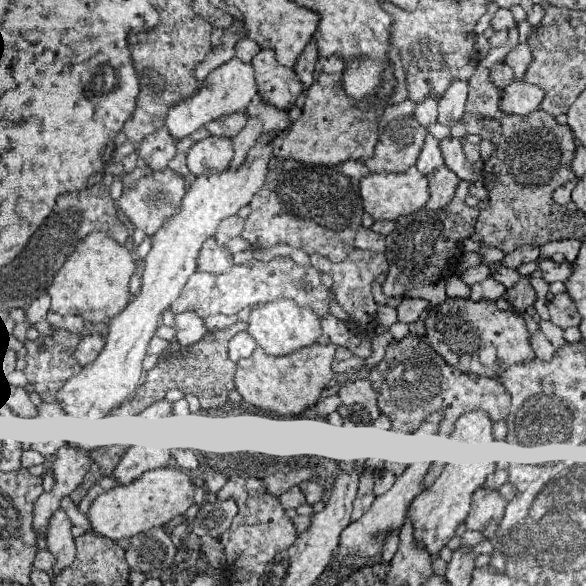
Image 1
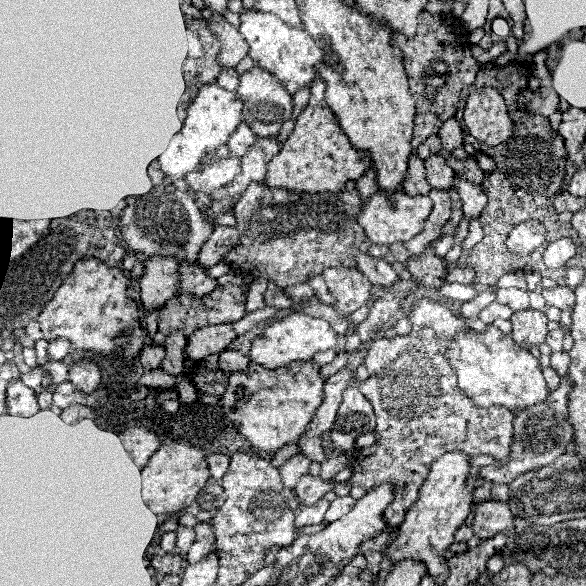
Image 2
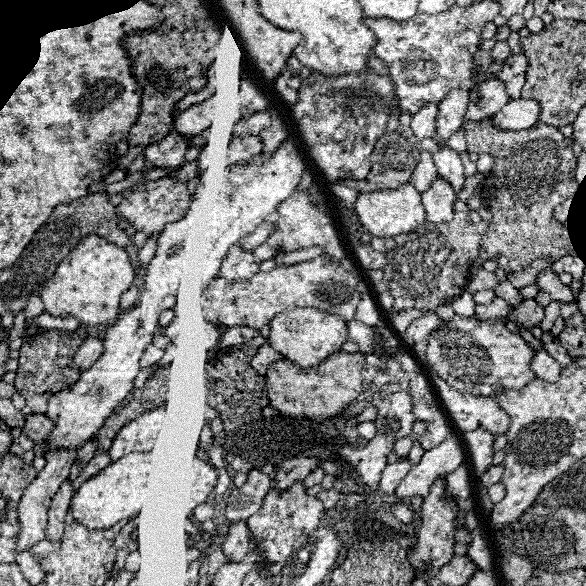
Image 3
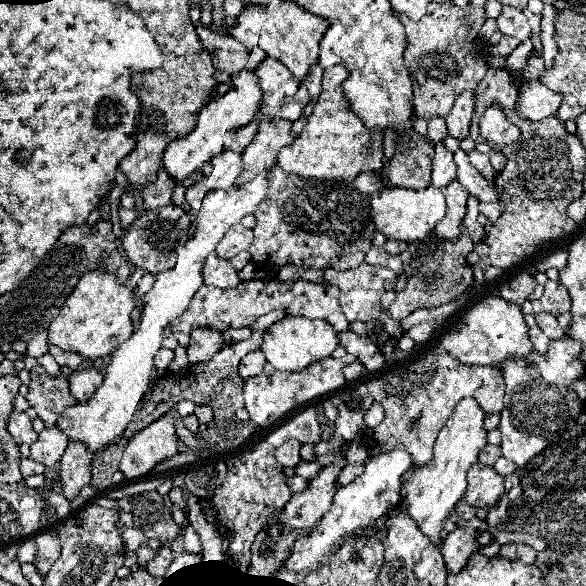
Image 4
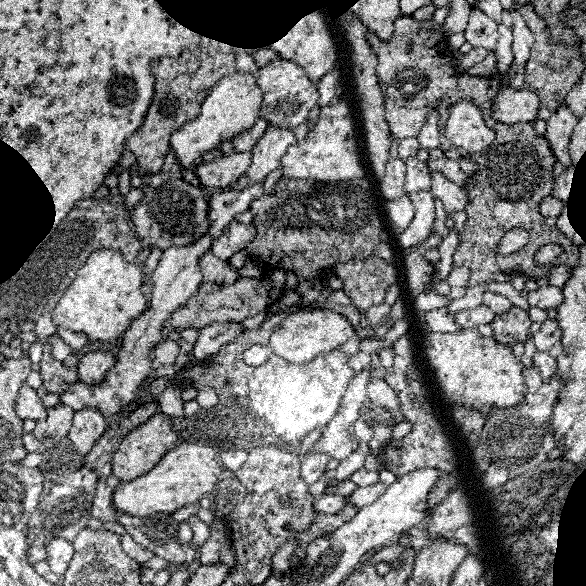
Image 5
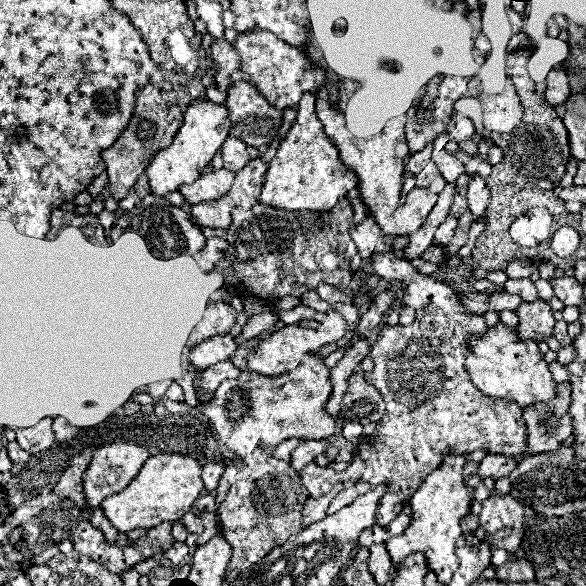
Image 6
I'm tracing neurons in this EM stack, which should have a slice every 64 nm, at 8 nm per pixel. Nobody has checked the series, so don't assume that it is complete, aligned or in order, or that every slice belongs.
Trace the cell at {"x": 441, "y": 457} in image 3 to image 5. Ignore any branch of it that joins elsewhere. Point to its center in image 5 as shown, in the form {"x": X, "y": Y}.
{"x": 332, "y": 558}

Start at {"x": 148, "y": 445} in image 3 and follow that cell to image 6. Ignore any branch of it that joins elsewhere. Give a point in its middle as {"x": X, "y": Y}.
{"x": 115, "y": 467}

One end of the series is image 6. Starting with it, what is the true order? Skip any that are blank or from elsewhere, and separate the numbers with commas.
6, 2, 5, 4, 1, 3

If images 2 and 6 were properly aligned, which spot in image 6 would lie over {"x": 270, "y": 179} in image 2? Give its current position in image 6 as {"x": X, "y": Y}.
{"x": 263, "y": 190}

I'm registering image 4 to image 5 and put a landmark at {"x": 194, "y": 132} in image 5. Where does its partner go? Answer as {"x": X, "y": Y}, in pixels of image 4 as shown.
{"x": 183, "y": 156}

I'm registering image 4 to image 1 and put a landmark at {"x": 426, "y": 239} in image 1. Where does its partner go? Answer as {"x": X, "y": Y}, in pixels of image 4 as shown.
{"x": 439, "y": 256}

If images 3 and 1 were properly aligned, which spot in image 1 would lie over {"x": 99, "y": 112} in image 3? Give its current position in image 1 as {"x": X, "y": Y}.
{"x": 101, "y": 100}

